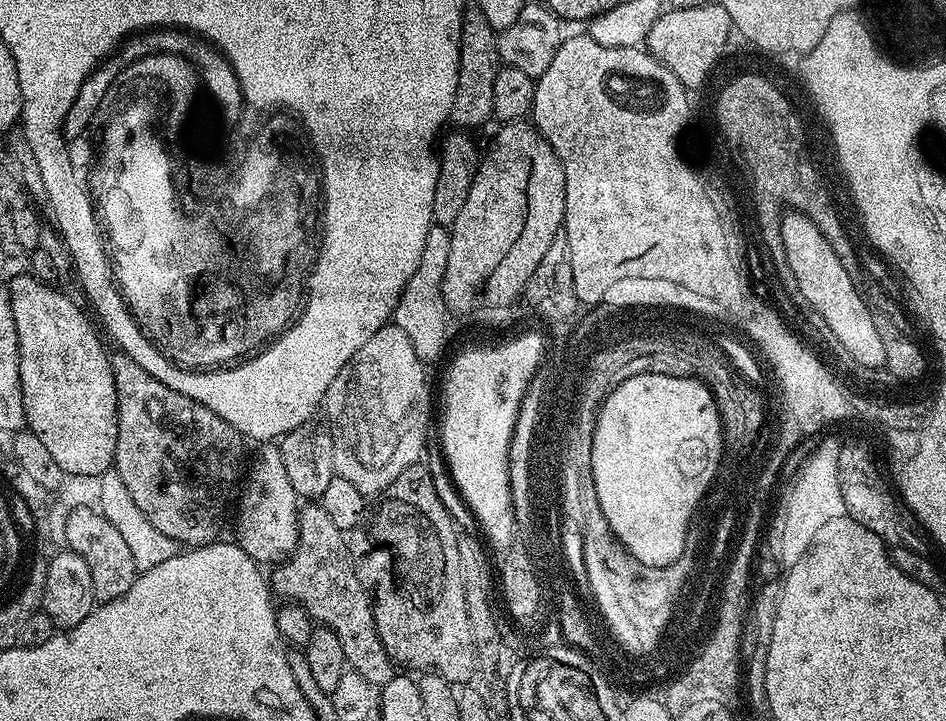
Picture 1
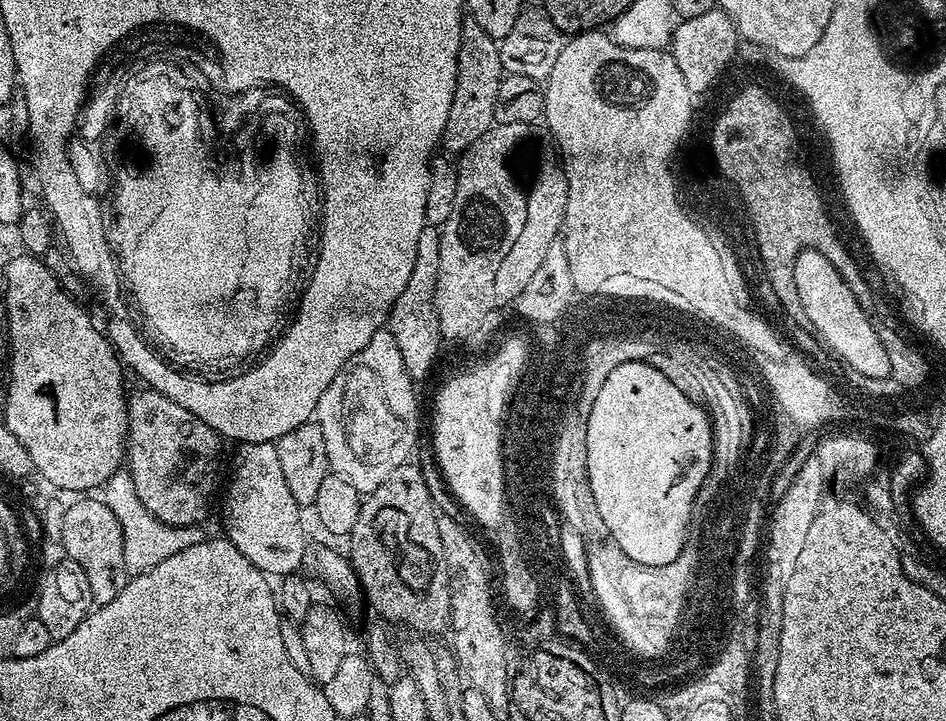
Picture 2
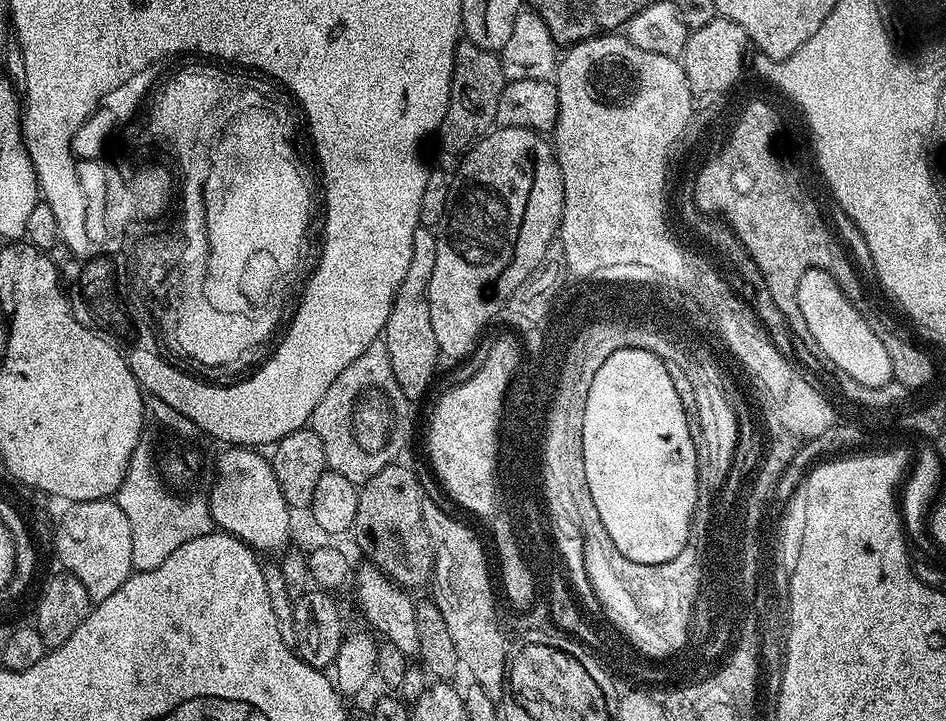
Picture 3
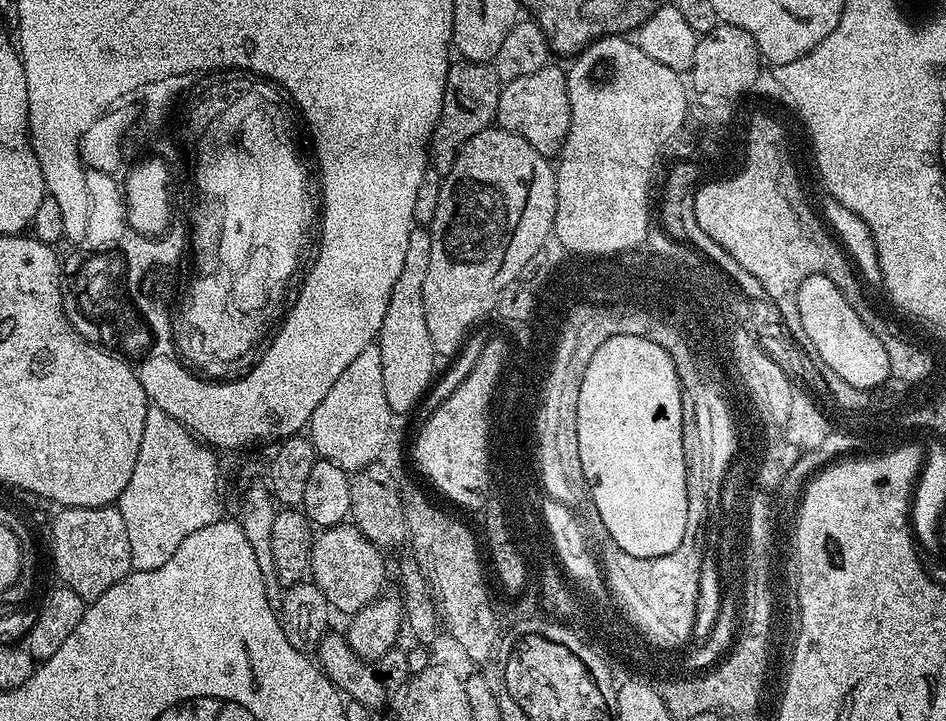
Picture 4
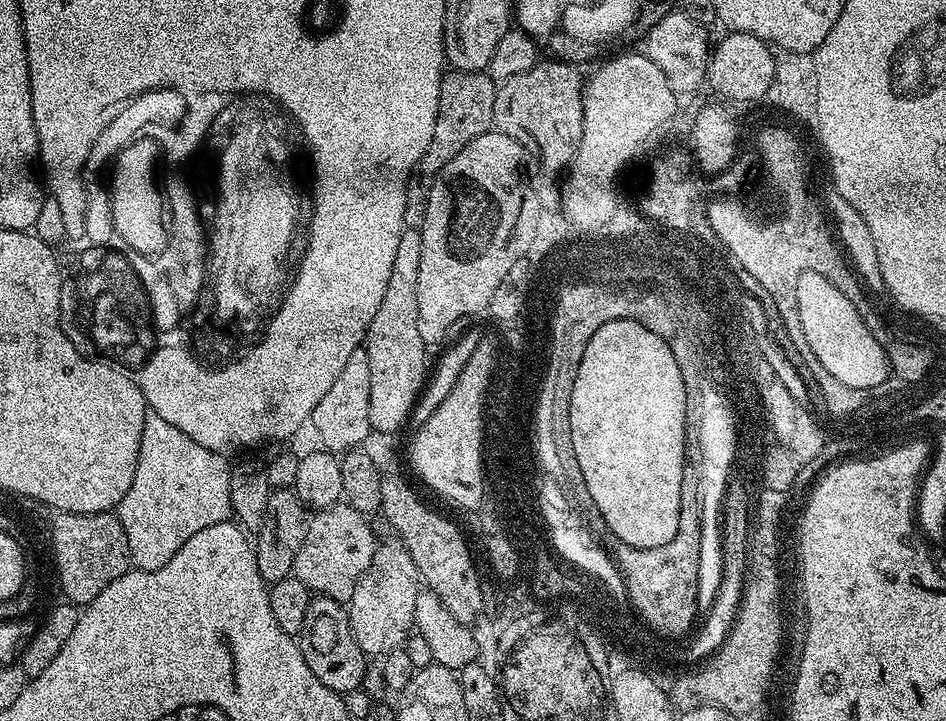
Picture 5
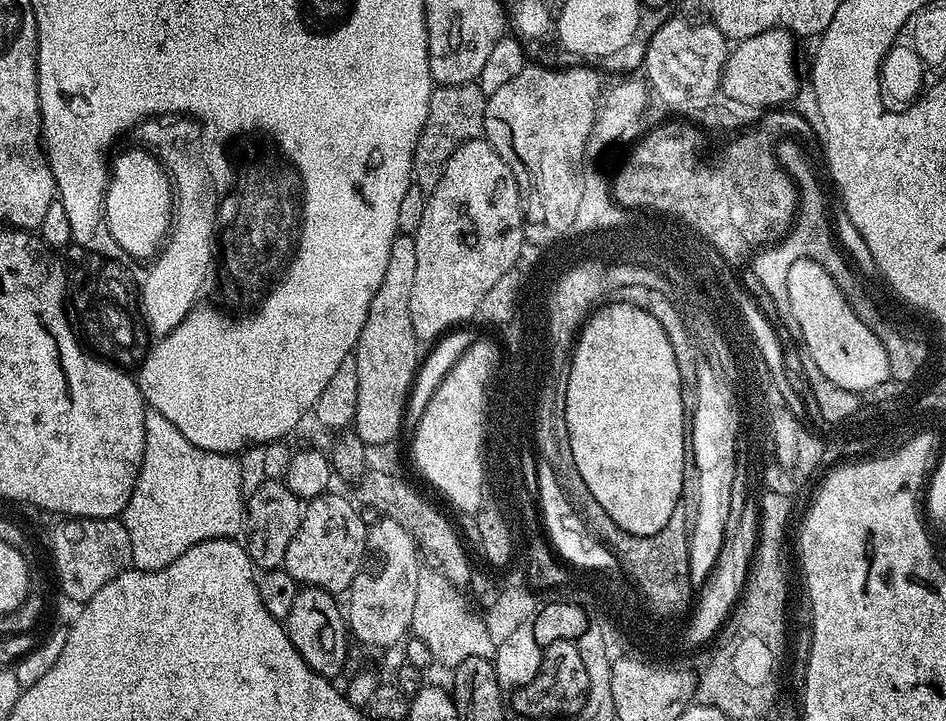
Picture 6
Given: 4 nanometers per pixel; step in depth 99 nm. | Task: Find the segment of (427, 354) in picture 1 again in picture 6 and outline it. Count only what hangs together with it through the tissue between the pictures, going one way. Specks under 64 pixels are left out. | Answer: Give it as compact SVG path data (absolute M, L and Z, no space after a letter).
M397 234L394 238L390 258L386 261L386 274L382 274L382 286L378 286L370 302L362 334L356 343L354 355L358 366L358 406L354 430L365 446L391 445L391 440L401 434L404 408L417 374L418 341L410 322L410 293L418 267L415 241L416 237L412 234Z

